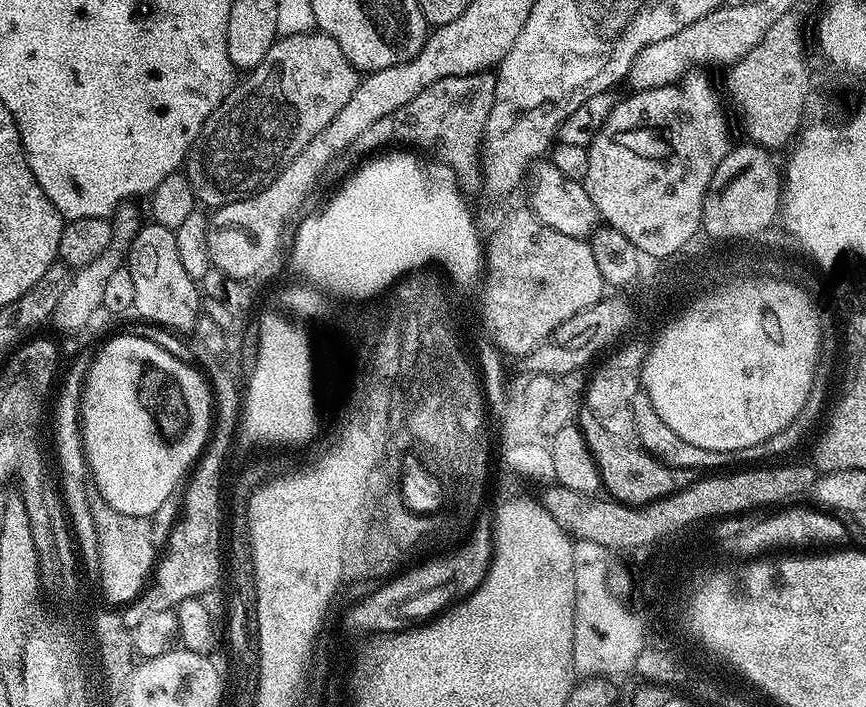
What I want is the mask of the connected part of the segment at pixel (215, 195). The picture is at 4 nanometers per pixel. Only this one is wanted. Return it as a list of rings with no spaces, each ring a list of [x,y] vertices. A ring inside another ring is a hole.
[[[319,30],[281,35],[272,43],[259,66],[245,76],[248,77],[241,84],[239,81],[210,118],[206,118],[188,152],[186,171],[190,186],[197,201],[208,210],[242,200],[269,184],[286,165],[298,158],[298,154],[302,154],[306,142],[310,142],[318,130],[330,126],[330,118],[350,102],[350,94],[354,94],[362,79],[361,73],[342,52],[342,46]]]

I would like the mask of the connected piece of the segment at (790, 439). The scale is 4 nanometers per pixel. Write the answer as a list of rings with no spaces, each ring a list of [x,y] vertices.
[[[636,396],[635,414],[640,435],[643,437],[644,443],[648,444],[646,451],[651,453],[652,456],[659,457],[664,464],[669,464],[672,468],[686,468],[689,470],[695,470],[695,468],[708,468],[704,470],[732,470],[737,465],[752,466],[757,462],[771,461],[771,456],[780,456],[783,452],[788,452],[791,448],[798,447],[807,438],[808,431],[816,424],[816,416],[812,413],[812,410],[802,411],[794,422],[790,422],[790,426],[786,426],[786,430],[774,434],[774,438],[766,438],[766,442],[758,442],[750,449],[734,453],[719,452],[718,450],[702,450],[702,446],[693,446],[692,443],[686,442],[686,438],[678,438],[678,434],[674,434],[674,430],[670,430],[670,426],[666,422],[662,422],[662,418],[658,416],[658,410],[654,410],[654,402],[650,399],[645,399],[644,396]]]

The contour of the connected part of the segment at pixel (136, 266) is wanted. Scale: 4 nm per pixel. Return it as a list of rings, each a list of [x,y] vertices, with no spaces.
[[[148,222],[145,228],[137,227],[132,237],[132,246],[128,250],[128,259],[126,266],[130,270],[130,278],[134,278],[134,312],[140,315],[142,319],[149,320],[152,324],[161,324],[164,328],[173,328],[176,332],[191,333],[196,327],[196,320],[202,314],[202,292],[198,287],[197,281],[190,278],[190,274],[186,274],[186,269],[182,266],[182,261],[178,259],[178,242],[176,241],[176,233],[171,228],[162,226],[155,222]]]

